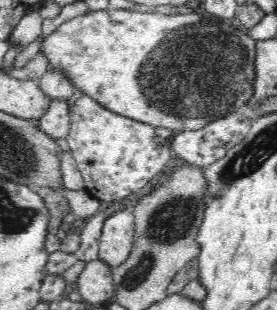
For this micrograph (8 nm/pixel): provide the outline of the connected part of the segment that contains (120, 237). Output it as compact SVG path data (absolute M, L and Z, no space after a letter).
M131 210L113 213L102 223L98 261L109 265L109 269L123 264L131 253L134 235L134 215Z

